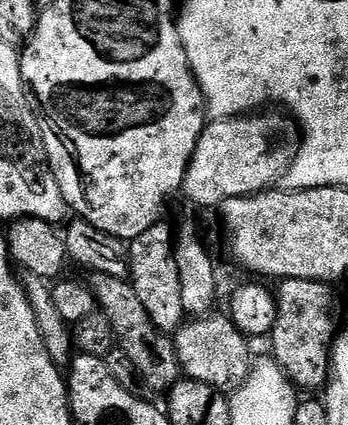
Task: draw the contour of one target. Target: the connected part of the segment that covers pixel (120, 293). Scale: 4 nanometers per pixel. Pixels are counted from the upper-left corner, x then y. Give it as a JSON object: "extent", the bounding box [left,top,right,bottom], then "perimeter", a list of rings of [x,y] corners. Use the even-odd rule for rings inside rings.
{"extent":[87,273,183,393],"perimeter":[[[96,273],[90,274],[87,282],[97,299],[98,308],[107,317],[107,321],[111,321],[111,329],[117,334],[117,347],[127,353],[127,357],[131,357],[146,388],[150,392],[168,393],[183,377],[177,350],[172,338],[166,332],[160,331],[155,321],[151,321],[151,317],[147,317],[147,309],[143,309],[143,301],[139,301],[132,282],[129,279]]]}

